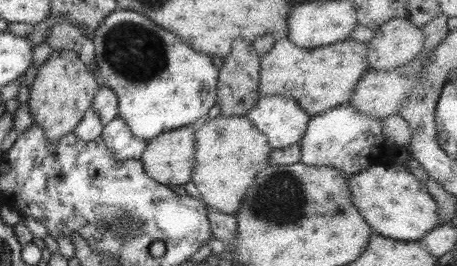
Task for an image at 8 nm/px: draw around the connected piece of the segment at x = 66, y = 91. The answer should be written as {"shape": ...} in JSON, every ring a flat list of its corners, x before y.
{"shape":[[75,50,53,51,38,70,26,104,33,115,34,124,44,130,45,136,49,140,59,140,62,136,74,132,87,109,92,108,92,100,101,83,93,76,92,67,87,67]]}

